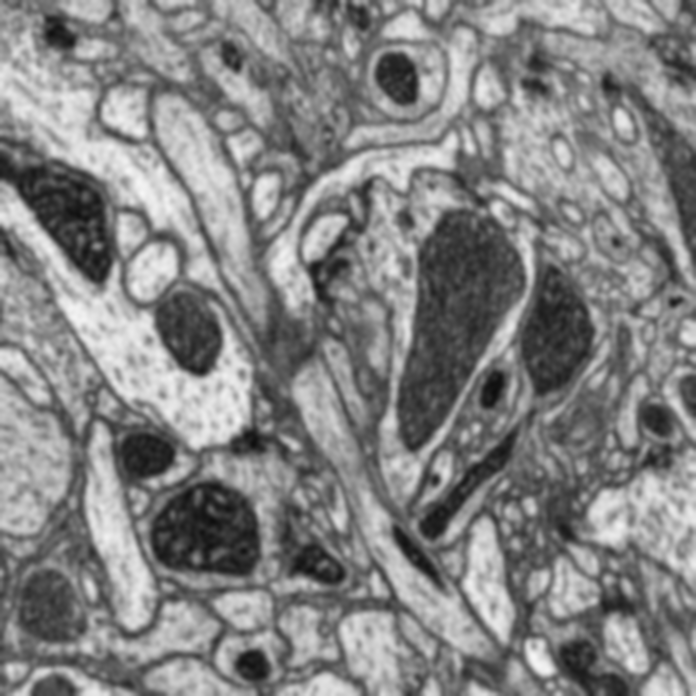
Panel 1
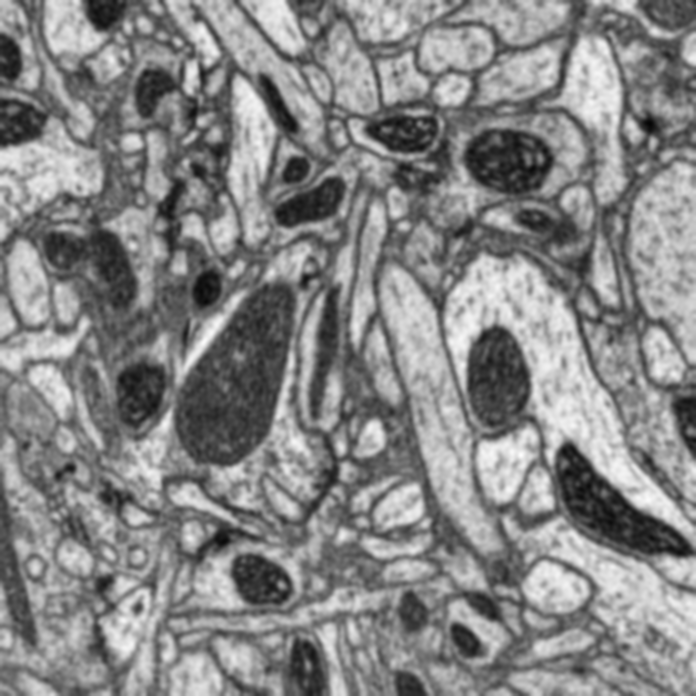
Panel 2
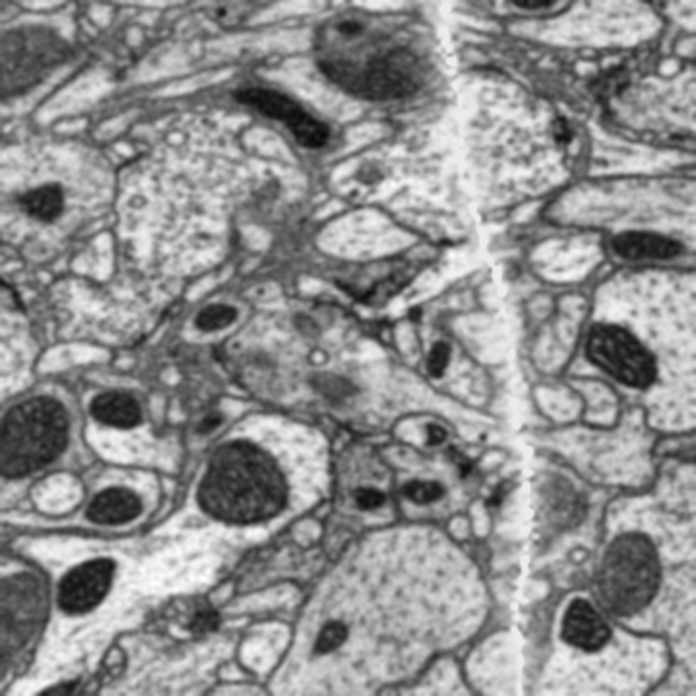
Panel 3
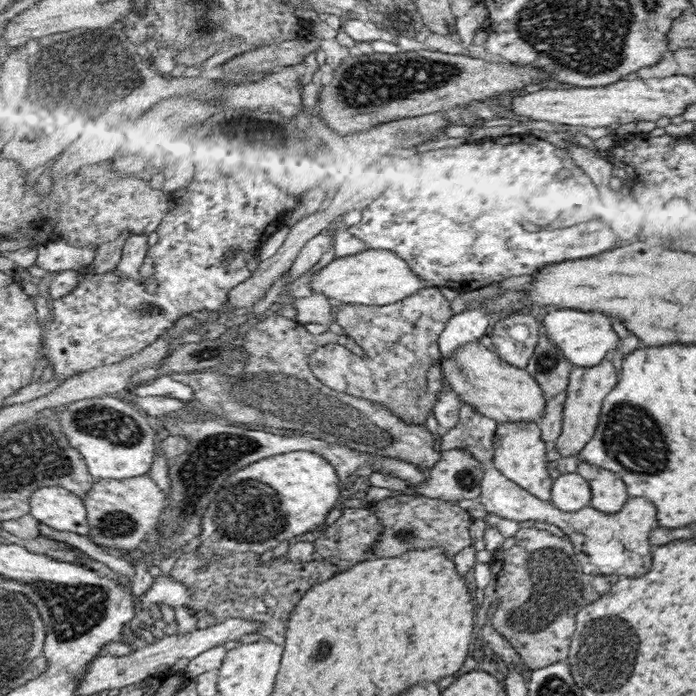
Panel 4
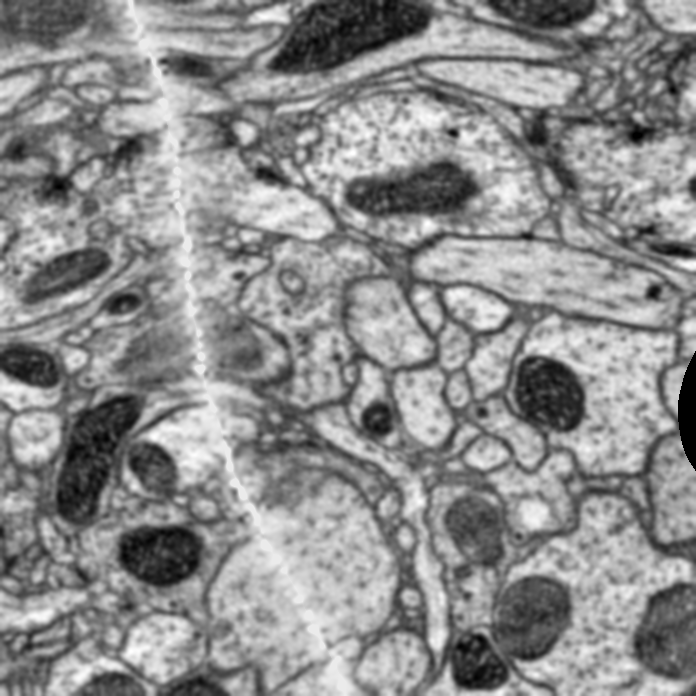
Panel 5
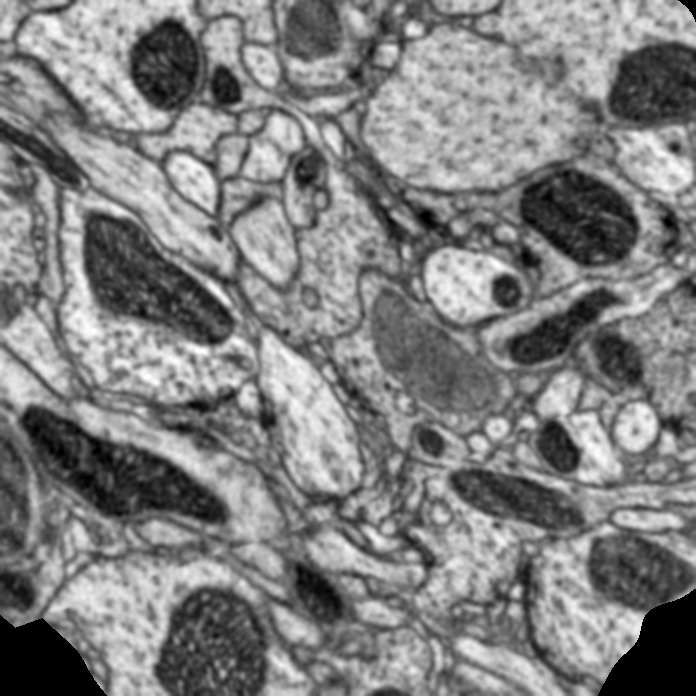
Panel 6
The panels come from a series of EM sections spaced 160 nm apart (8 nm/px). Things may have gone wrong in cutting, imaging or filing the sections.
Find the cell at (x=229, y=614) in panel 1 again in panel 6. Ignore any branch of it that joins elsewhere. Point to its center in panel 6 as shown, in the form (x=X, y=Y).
(x=263, y=62)

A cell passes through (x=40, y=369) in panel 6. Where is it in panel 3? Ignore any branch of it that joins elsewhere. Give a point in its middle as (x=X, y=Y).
(x=621, y=22)

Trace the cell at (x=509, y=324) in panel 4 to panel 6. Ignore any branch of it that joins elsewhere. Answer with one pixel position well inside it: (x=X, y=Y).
(x=237, y=193)

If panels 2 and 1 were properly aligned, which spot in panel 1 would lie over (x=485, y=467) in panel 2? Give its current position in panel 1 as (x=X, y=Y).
(x=187, y=235)

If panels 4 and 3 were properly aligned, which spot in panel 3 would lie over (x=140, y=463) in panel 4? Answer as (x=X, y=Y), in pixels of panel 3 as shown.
(x=134, y=442)

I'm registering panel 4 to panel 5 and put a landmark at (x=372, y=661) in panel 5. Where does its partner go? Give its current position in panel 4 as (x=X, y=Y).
(x=450, y=694)

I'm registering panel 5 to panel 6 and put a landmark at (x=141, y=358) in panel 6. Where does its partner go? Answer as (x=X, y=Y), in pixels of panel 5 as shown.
(x=379, y=128)

